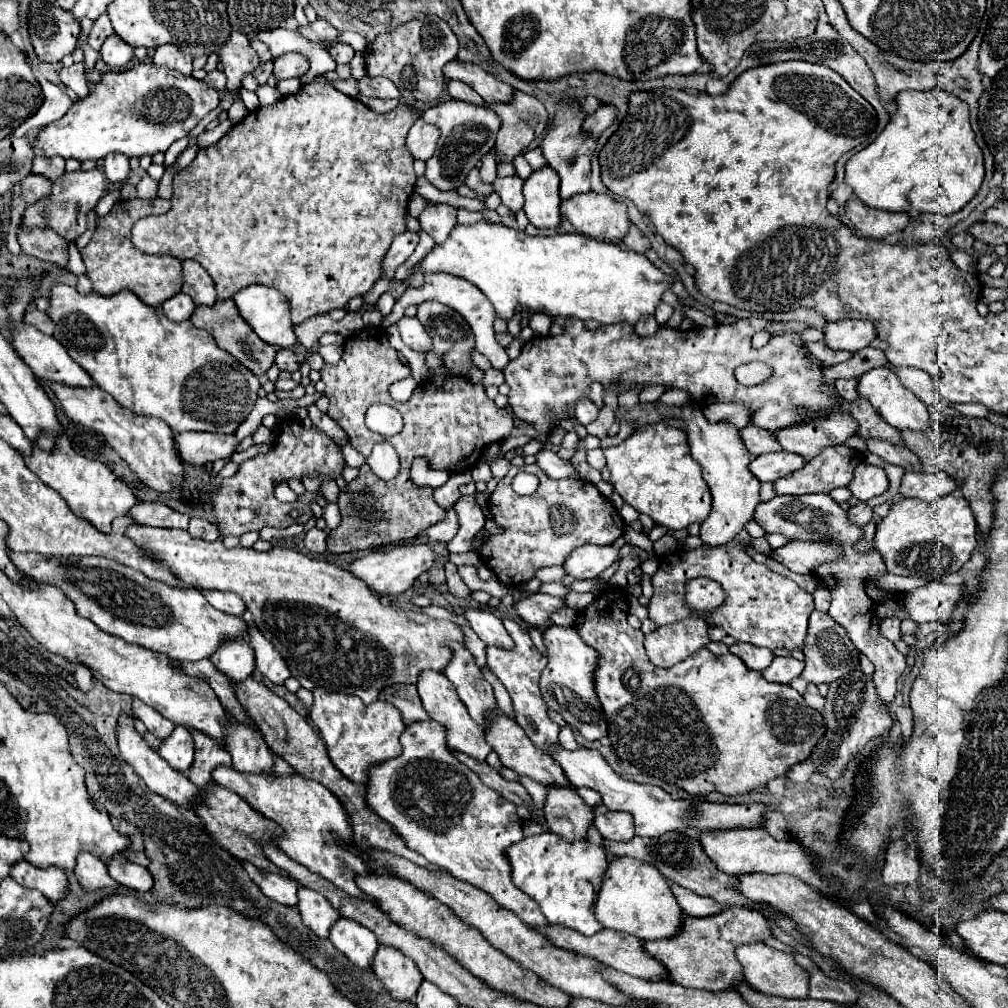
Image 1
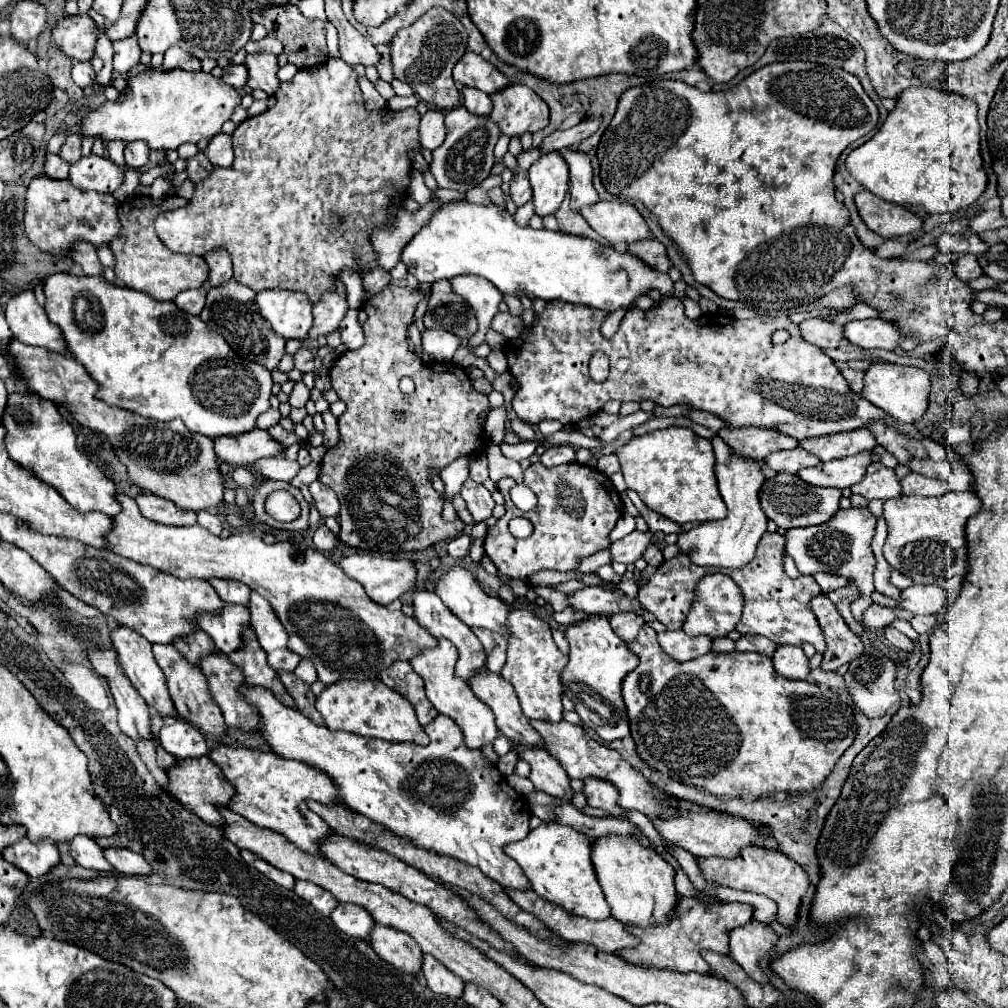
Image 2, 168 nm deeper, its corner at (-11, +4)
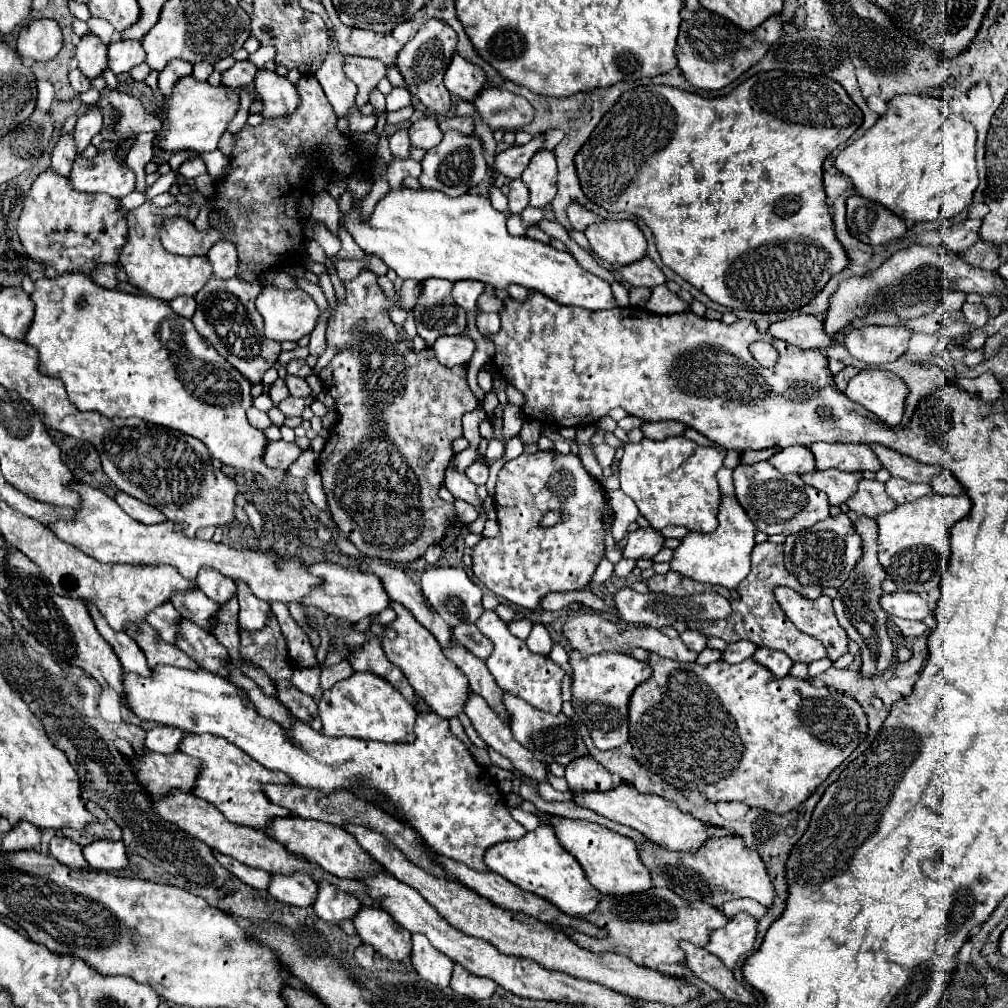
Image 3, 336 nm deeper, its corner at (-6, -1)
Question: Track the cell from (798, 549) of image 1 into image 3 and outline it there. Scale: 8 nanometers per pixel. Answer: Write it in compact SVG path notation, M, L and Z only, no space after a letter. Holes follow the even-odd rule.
M847 514L829 516L827 520L821 520L803 532L791 534L785 540L785 566L801 584L841 588L861 558L863 540L855 532Z

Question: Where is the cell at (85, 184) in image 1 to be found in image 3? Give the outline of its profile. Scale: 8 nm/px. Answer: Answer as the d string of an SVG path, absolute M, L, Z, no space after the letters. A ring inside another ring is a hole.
M115 148L99 152L91 160L79 156L73 162L69 180L79 192L103 192L113 198L121 198L135 190L135 174L125 162L117 162Z

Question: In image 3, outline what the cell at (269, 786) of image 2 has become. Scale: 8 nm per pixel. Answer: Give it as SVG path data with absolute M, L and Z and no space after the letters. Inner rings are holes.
M187 734L183 738L181 752L201 760L203 764L193 794L213 804L223 816L227 816L229 822L263 830L263 824L267 824L267 820L275 820L275 816L293 816L291 812L287 812L287 808L273 804L263 792L265 784L281 784L281 786L293 784L285 772L273 772L263 768L241 748L235 748L235 744L229 744L227 740L221 740L219 736L213 734Z

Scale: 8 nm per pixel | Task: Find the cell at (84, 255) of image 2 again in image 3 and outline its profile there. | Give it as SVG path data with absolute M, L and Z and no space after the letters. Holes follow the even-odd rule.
M101 264L99 268L91 270L89 276L93 278L95 284L103 286L103 288L115 288L117 286L117 278L115 278L115 266L109 266L109 264Z

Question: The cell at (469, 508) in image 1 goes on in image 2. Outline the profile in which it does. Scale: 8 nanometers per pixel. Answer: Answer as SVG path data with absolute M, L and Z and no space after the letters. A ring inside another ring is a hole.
M466 479L464 485L462 485L460 495L466 501L468 511L472 513L476 523L484 521L484 519L488 519L492 515L492 509L494 509L496 503L492 499L492 493L484 485L480 485L480 483L472 481L472 479Z

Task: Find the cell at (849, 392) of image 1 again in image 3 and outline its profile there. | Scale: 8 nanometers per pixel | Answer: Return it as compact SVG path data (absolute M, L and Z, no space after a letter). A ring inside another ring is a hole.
M847 366L843 372L839 372L839 374L835 376L835 384L837 384L837 388L839 388L841 392L845 392L847 382L849 382L857 372L859 372L859 370L857 370L857 368L853 368L853 366Z

